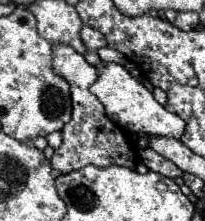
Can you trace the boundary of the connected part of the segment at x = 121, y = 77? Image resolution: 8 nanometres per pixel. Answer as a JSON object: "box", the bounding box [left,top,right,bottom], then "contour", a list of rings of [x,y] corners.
{"box":[91,63,185,139],"contour":[[[101,63],[97,69],[99,69],[99,79],[91,85],[91,93],[97,95],[97,99],[105,105],[107,117],[113,123],[139,135],[157,135],[157,137],[175,137],[175,139],[183,135],[185,121],[179,115],[169,113],[161,103],[157,103],[151,91],[145,85],[141,85],[135,77],[131,77],[125,67],[117,63]]]}

